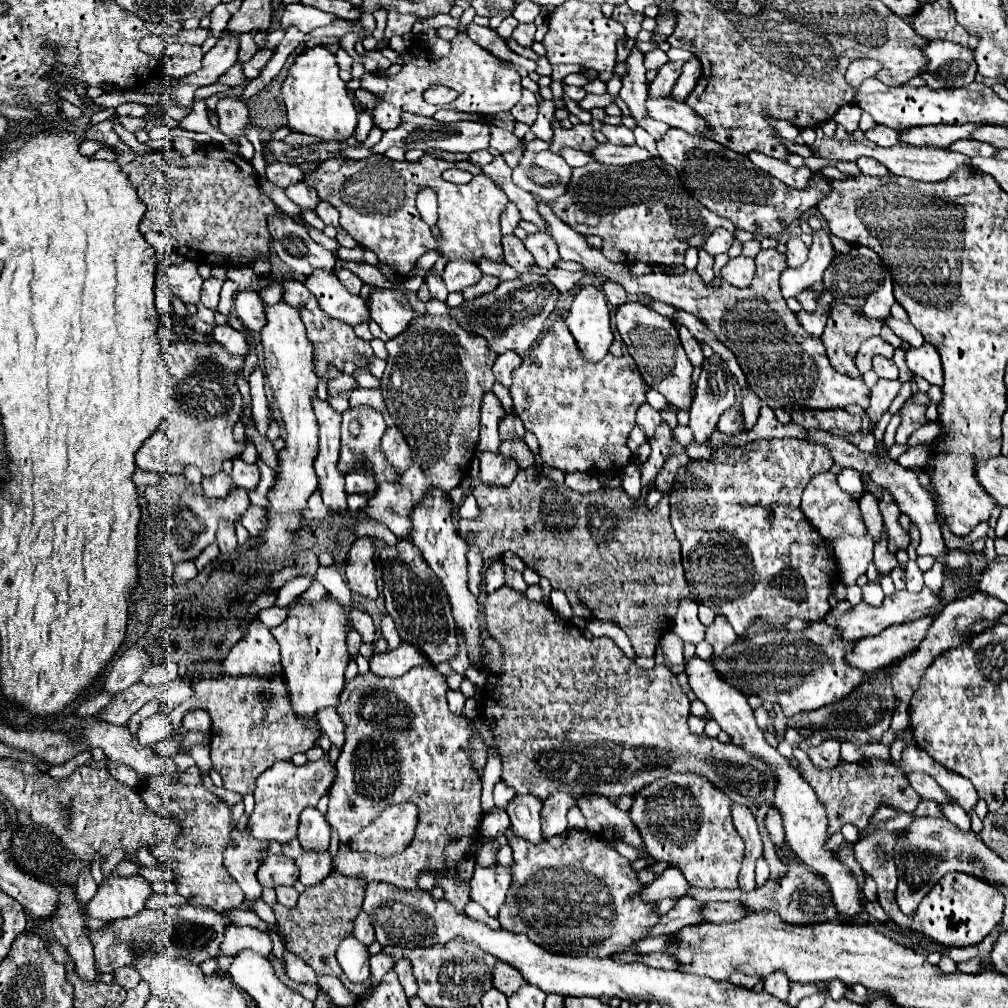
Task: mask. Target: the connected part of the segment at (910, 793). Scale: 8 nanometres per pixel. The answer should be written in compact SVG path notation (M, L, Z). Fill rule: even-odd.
M794 748L794 758L798 760L800 774L814 788L816 796L820 798L820 802L824 804L824 808L828 812L828 836L838 832L846 822L850 822L862 830L866 826L868 818L874 814L874 810L880 804L890 804L890 806L898 808L900 812L914 812L920 802L920 796L916 794L916 790L912 790L912 786L908 786L908 778L904 778L902 772L898 772L894 766L890 766L882 760L872 760L870 770L866 770L858 764L852 764L852 762L846 762L846 760L840 760L838 766L834 766L832 770L816 770L800 748Z

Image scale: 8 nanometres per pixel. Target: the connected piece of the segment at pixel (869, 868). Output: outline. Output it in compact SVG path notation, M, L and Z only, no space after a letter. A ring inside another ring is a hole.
M858 842L854 846L854 856L856 856L858 864L862 866L862 870L870 878L876 880L878 902L884 908L884 912L888 914L888 918L894 920L896 924L900 924L902 928L910 928L910 930L918 930L918 932L926 934L932 942L938 942L944 946L978 944L984 940L984 936L988 936L1000 924L1000 920L1003 918L1004 898L996 890L996 886L988 886L988 882L984 882L982 878L970 878L970 874L956 874L956 872L944 874L944 878L940 878L940 882L936 882L936 886L932 886L932 890L928 892L928 900L922 900L912 916L904 916L894 900L896 878L878 874L874 870L870 858L866 858L864 854L866 852L862 852L862 844Z

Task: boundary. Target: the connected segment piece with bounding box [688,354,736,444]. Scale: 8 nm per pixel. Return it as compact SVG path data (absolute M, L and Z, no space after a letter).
M712 354L702 364L696 398L692 400L690 408L688 426L694 432L694 442L704 444L710 438L720 414L734 404L734 398L736 398L734 376L728 370L722 356Z

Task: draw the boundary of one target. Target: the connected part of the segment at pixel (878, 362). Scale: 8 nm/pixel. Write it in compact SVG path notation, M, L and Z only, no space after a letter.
M876 356L874 358L874 372L880 376L880 378L898 378L898 368L894 364L892 358L884 358L884 356Z

